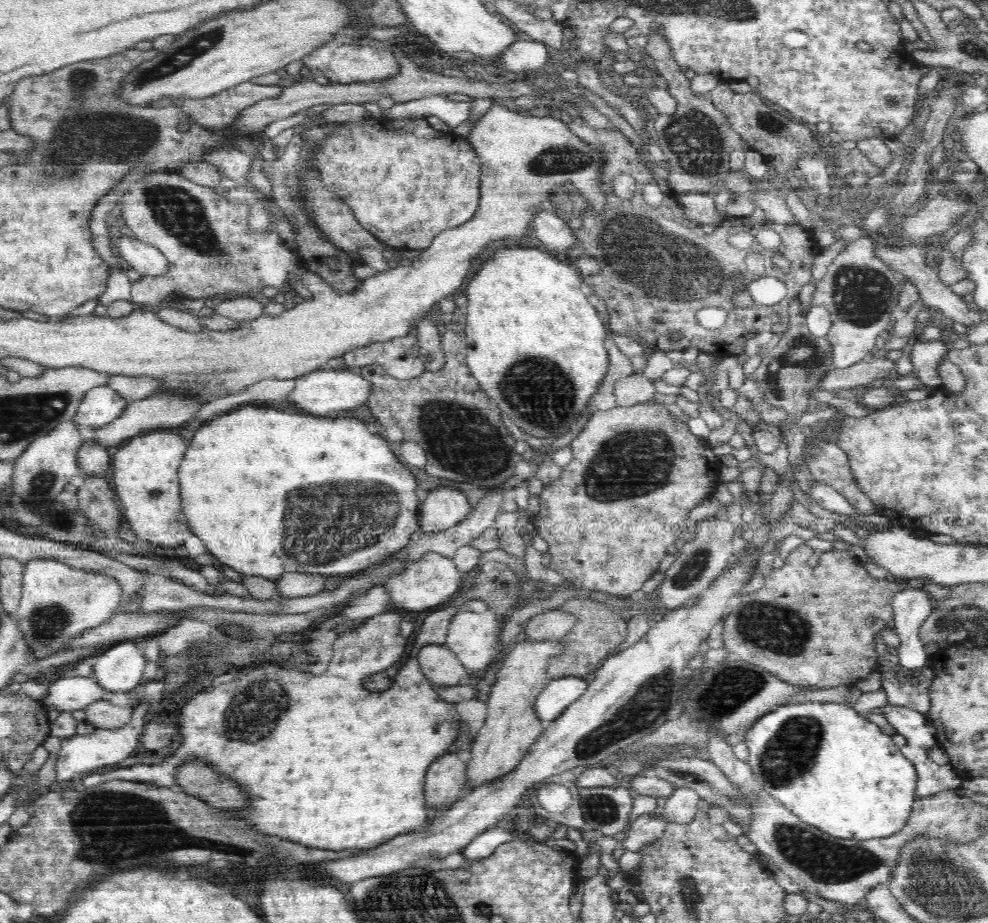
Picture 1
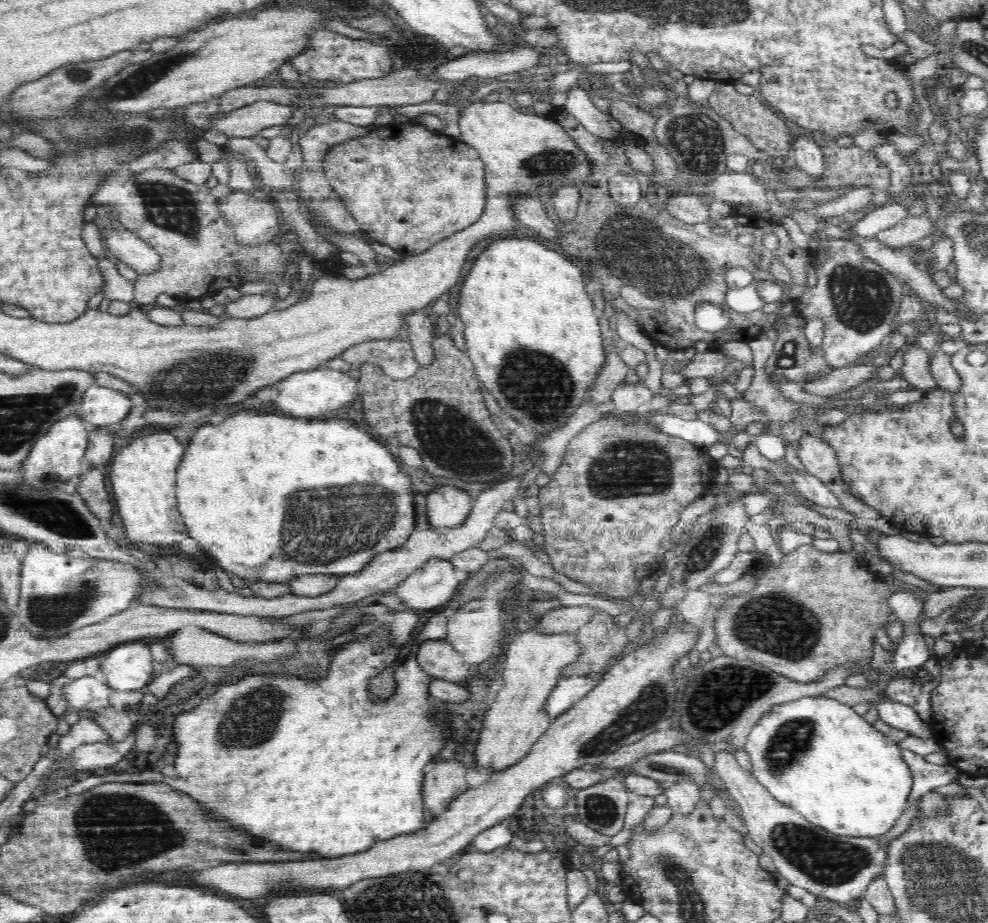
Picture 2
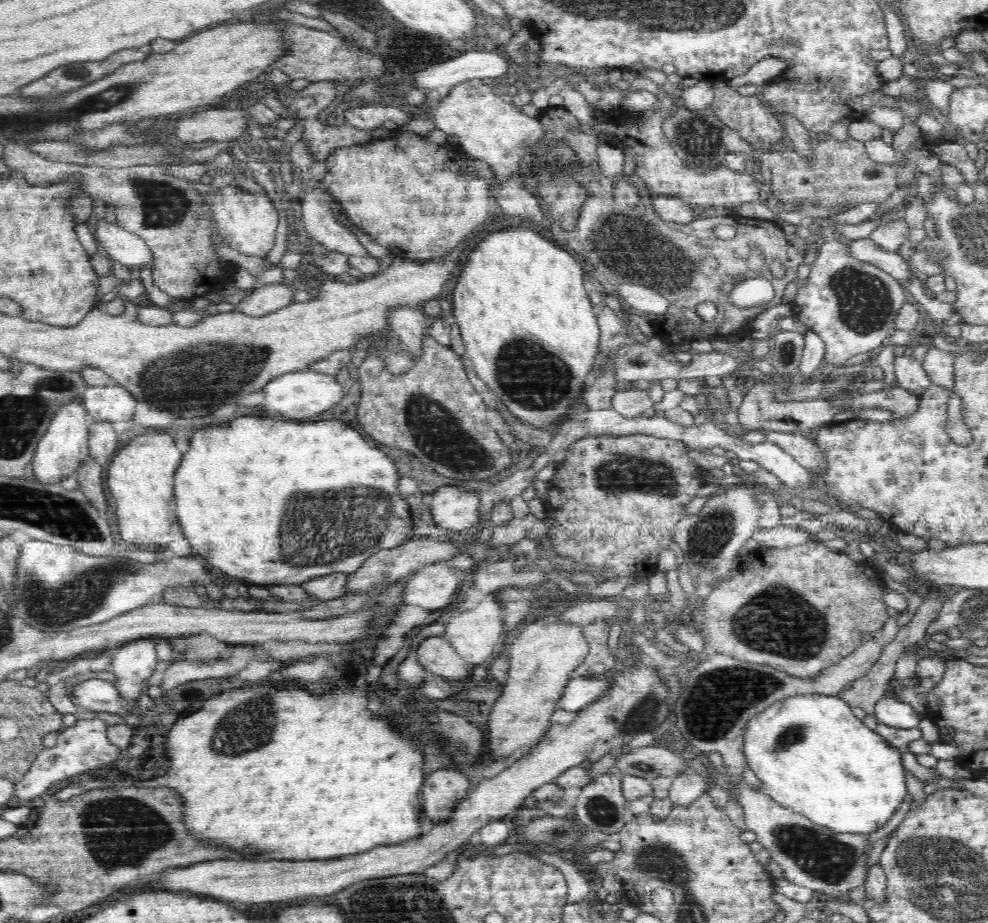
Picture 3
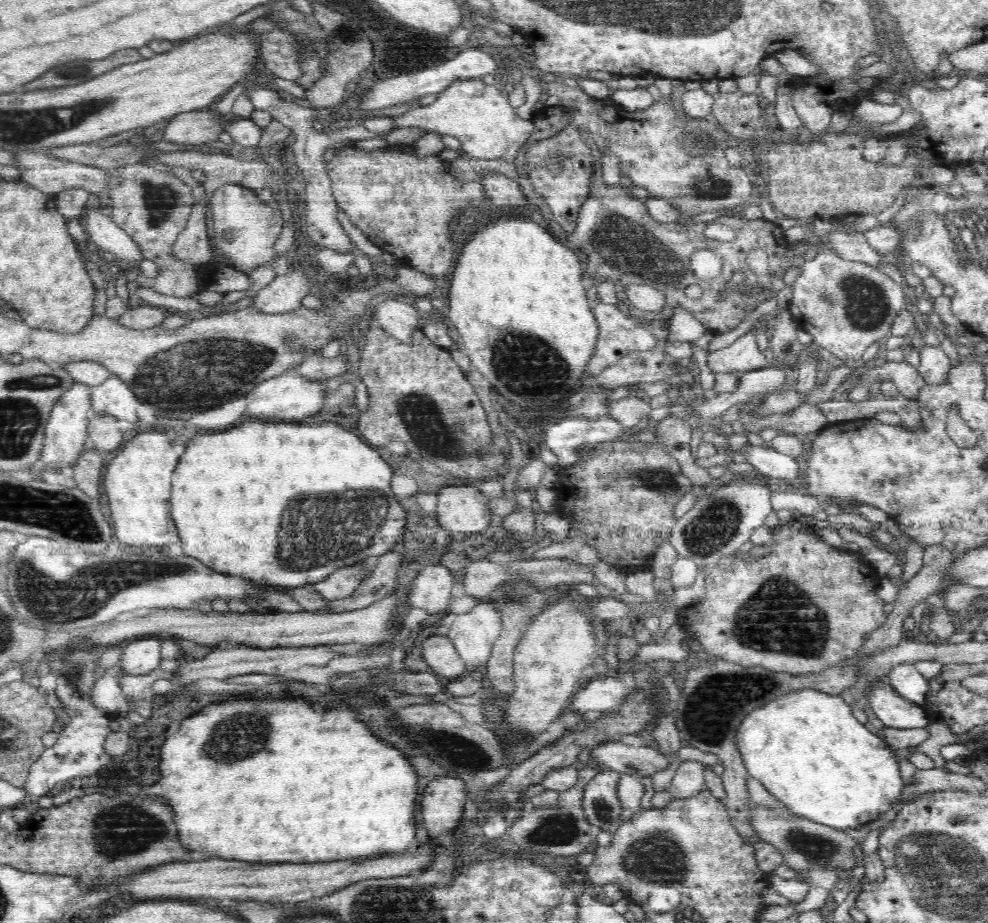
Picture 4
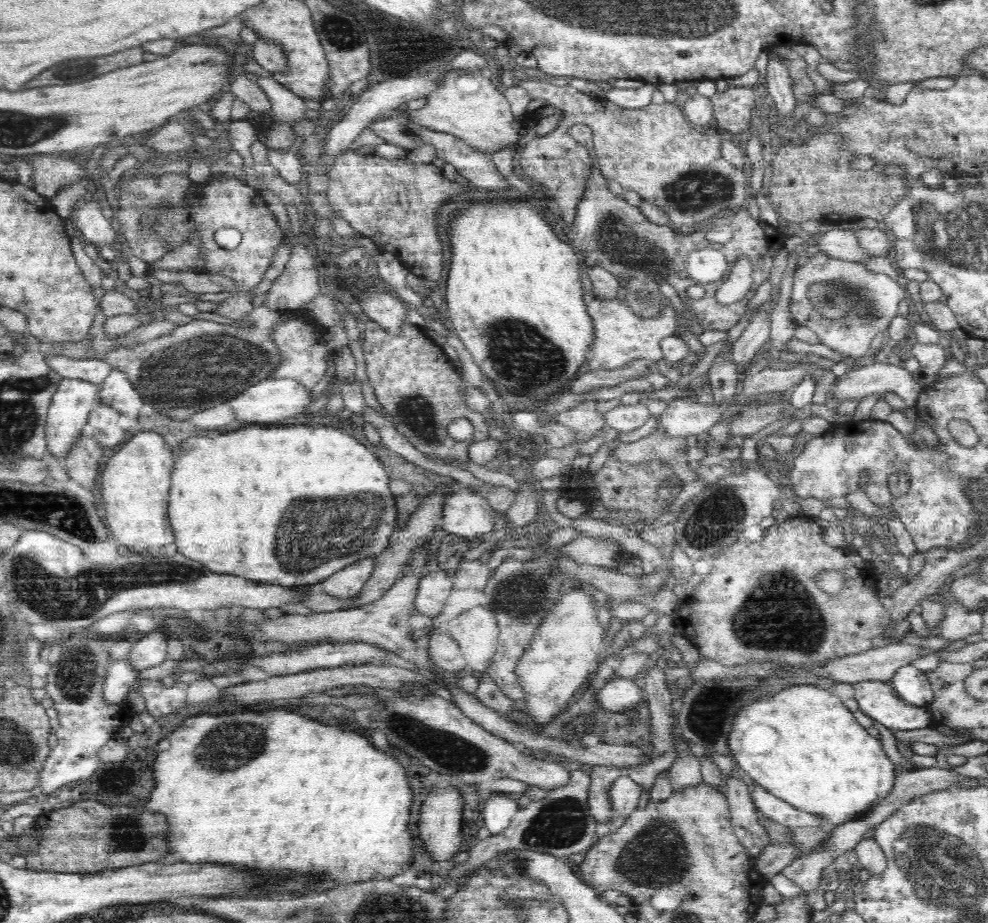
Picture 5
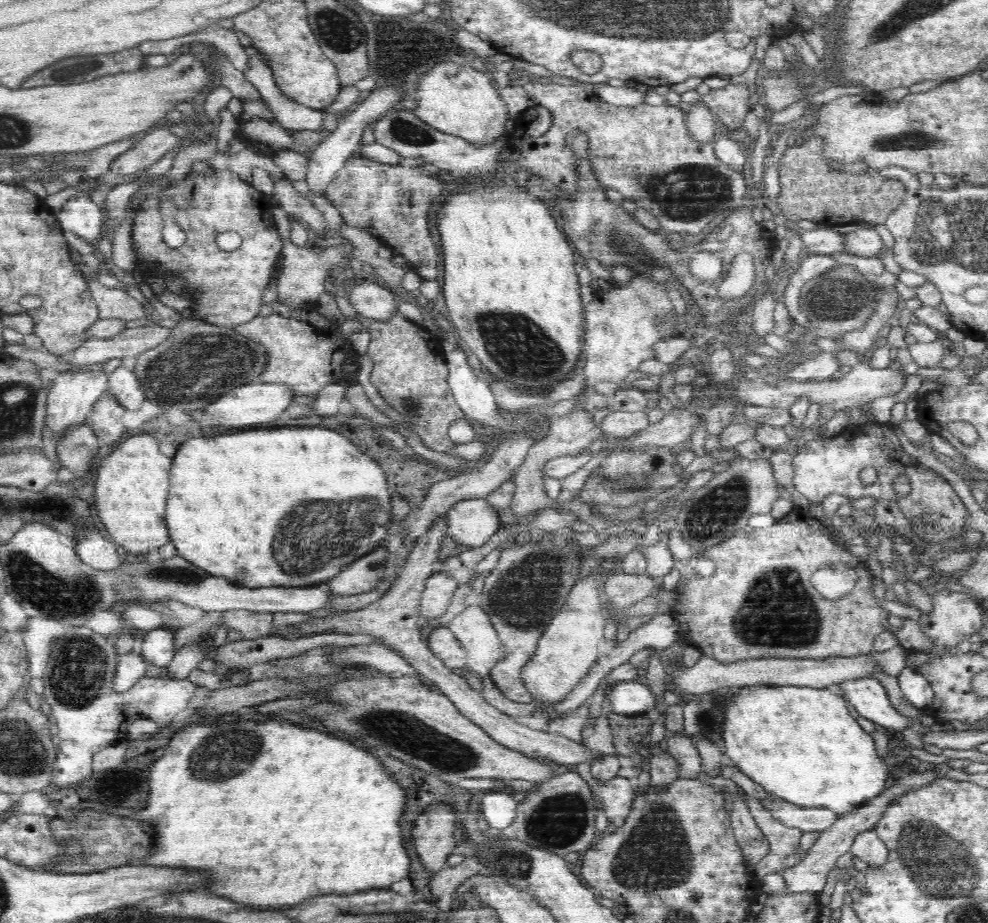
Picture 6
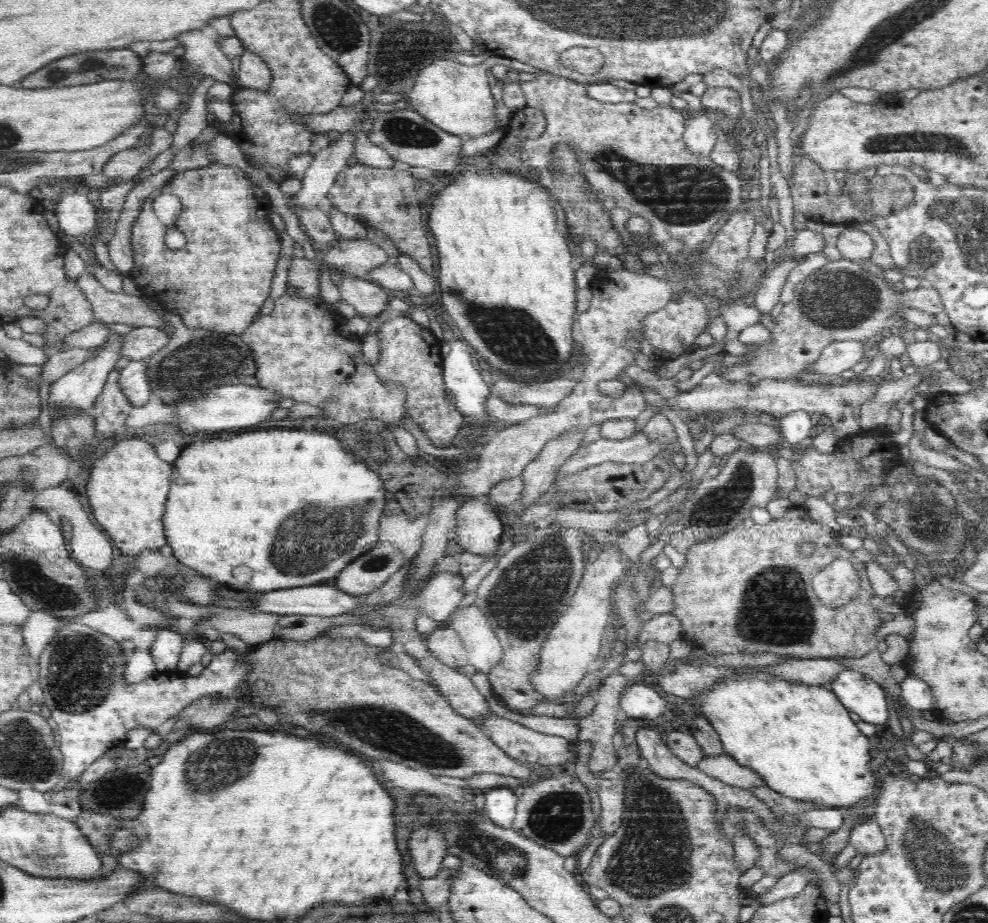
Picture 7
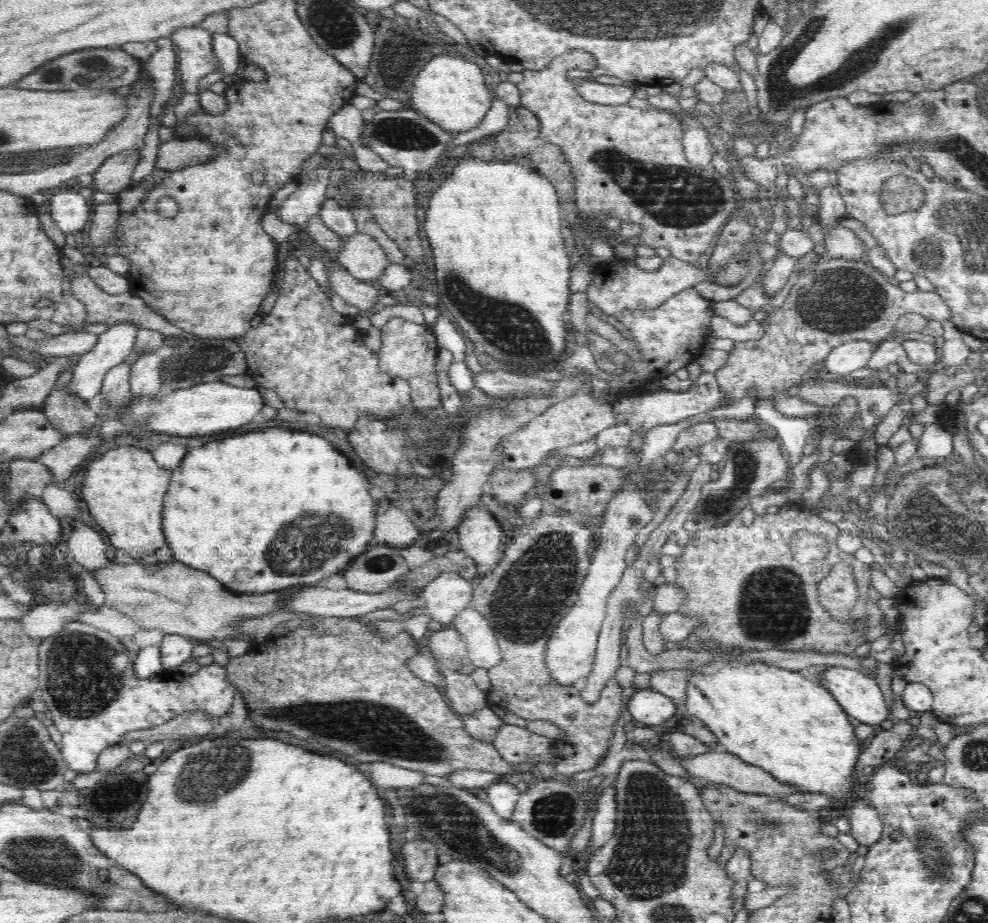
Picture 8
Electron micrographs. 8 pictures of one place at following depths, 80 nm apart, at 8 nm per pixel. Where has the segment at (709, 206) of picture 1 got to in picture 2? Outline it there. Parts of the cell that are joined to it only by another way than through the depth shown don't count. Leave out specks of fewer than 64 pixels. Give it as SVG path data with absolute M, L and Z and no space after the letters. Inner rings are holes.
M670 194L665 200L664 205L666 212L686 224L699 224L700 222L708 222L709 214L709 198L702 198L695 194Z

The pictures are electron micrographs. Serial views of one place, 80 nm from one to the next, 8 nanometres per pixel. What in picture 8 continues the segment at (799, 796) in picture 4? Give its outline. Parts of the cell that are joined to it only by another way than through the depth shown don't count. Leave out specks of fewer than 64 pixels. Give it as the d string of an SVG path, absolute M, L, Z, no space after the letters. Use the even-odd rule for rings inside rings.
M714 652L713 661L697 667L688 667L686 709L697 722L708 728L728 752L747 765L768 773L779 784L791 790L820 793L836 800L846 798L856 782L850 774L859 766L860 742L854 738L854 729L848 714L838 705L834 696L819 685L817 677L770 666L762 662L737 664L732 652Z

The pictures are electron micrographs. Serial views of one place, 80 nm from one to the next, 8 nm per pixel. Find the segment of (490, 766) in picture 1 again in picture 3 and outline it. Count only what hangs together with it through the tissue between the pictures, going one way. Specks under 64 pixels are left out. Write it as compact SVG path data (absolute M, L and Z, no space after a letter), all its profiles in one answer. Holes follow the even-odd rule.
M555 609L553 614L523 625L508 642L508 664L506 688L494 704L489 716L488 742L490 754L498 760L512 756L518 748L536 746L544 732L548 732L550 718L556 712L560 695L566 691L566 684L574 670L584 662L588 651L582 627L560 623Z

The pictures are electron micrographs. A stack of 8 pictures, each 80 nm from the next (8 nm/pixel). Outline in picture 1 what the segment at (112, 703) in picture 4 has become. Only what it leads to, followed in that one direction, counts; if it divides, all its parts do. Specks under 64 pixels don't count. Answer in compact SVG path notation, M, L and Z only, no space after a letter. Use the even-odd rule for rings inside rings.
M64 677L50 684L48 695L42 700L47 710L60 712L83 710L90 704L106 701L106 690L89 677Z

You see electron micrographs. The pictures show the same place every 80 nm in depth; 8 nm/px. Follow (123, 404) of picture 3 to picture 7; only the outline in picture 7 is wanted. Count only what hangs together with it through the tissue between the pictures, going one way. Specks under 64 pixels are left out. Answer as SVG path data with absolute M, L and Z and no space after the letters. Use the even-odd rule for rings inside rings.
M132 361L120 369L120 387L134 406L144 406L152 398L150 379L146 376L146 361Z

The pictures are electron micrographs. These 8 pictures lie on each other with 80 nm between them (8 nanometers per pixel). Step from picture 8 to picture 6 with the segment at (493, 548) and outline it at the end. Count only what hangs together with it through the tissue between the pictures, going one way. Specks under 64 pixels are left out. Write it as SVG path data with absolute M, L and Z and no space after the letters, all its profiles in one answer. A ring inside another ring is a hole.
M486 499L458 500L446 512L447 534L470 548L484 546L501 527L496 511Z

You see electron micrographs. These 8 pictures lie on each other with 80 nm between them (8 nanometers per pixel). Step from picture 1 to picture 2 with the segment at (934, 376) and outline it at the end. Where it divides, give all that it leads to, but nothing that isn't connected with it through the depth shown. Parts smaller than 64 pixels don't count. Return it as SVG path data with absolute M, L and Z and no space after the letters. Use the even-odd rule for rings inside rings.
M911 341L911 346L905 348L904 366L900 368L898 377L906 379L909 382L910 389L916 389L920 392L926 392L929 389L938 388L936 381L930 373L930 358L934 352L938 352L940 347L934 351L926 351Z

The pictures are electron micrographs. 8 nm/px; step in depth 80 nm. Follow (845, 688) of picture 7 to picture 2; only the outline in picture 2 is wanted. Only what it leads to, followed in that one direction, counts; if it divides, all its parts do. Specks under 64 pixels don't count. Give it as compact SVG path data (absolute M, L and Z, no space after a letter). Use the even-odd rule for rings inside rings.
M884 698L876 706L878 719L898 730L908 732L912 737L921 739L933 738L933 732L928 728L926 720L923 720L910 706L898 704Z

